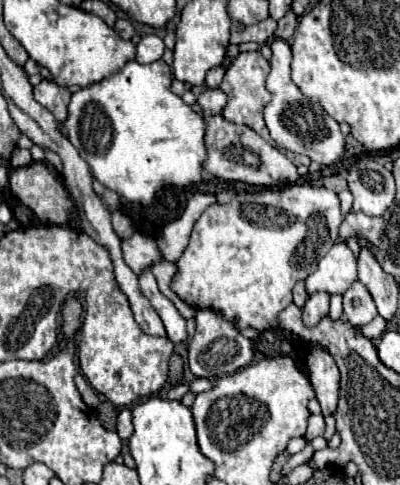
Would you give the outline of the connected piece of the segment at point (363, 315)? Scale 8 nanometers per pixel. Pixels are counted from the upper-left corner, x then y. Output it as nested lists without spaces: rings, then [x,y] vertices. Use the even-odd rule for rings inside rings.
[[[355,282],[343,294],[343,314],[345,314],[345,320],[353,328],[361,328],[377,316],[377,308],[373,304],[373,298],[369,296],[367,288],[361,282]]]

